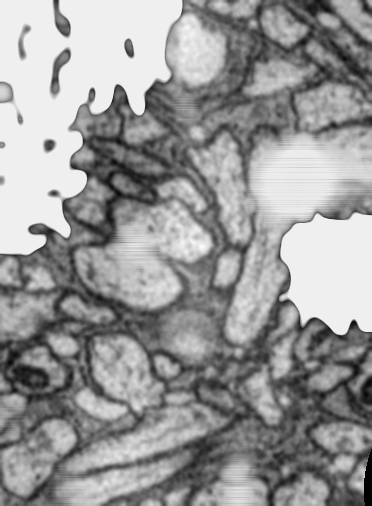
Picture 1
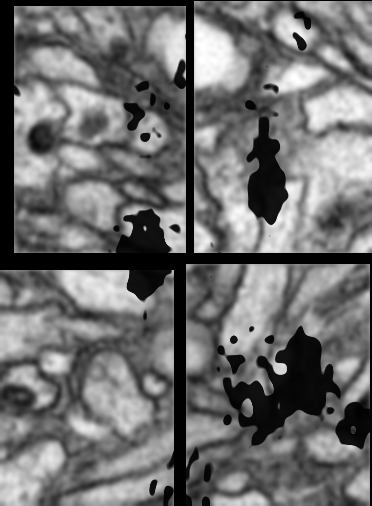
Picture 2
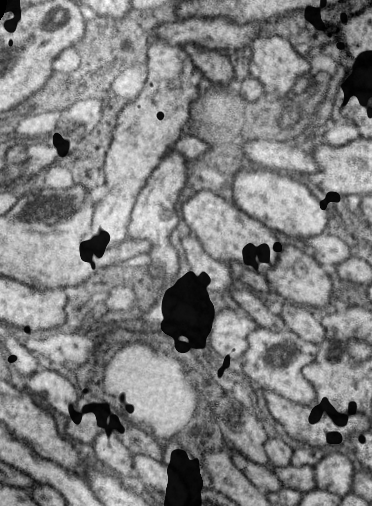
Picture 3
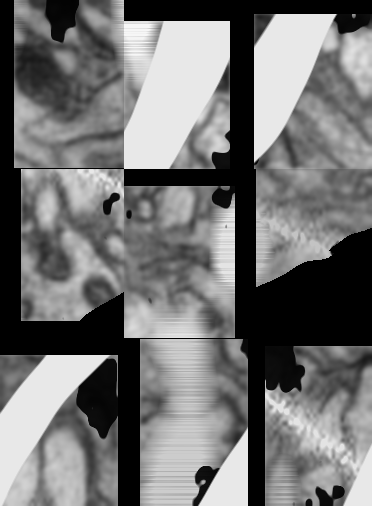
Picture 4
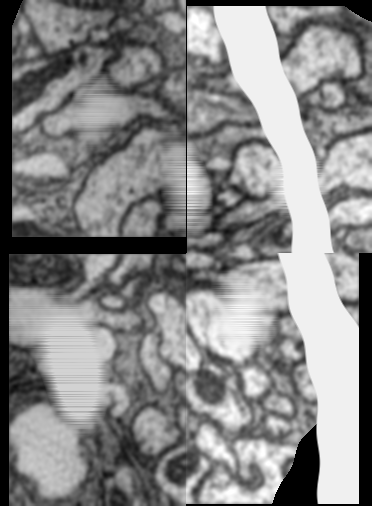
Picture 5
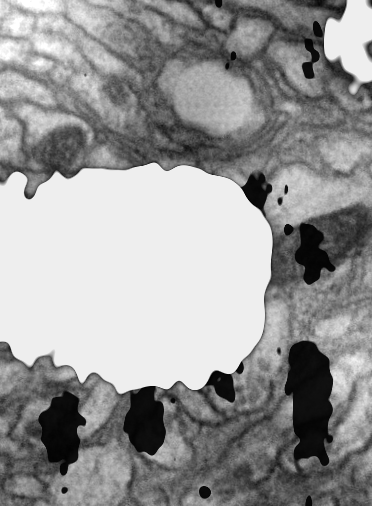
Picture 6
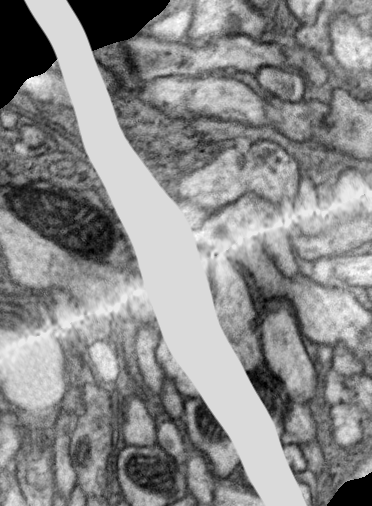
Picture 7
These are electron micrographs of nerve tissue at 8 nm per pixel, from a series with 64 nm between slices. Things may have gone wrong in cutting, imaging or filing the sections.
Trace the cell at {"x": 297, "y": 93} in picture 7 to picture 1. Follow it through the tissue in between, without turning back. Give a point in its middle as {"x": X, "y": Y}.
{"x": 332, "y": 437}

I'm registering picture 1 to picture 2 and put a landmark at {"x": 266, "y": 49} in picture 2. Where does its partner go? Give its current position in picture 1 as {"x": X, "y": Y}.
{"x": 258, "y": 49}

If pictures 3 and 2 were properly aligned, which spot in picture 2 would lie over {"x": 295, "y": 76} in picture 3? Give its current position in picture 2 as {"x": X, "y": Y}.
{"x": 110, "y": 409}

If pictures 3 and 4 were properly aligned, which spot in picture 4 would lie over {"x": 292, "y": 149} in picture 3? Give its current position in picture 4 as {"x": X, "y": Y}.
{"x": 112, "y": 438}

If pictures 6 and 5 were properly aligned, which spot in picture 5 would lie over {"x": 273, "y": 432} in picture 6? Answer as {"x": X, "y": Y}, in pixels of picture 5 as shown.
{"x": 155, "y": 102}

